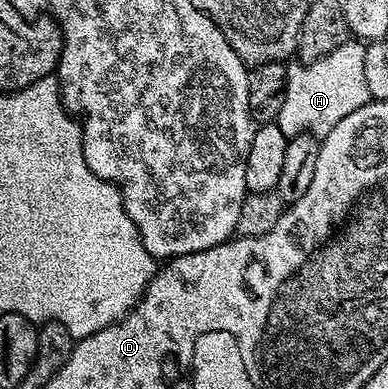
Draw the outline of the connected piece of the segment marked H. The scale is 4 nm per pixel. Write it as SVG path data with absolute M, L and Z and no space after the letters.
M357 39L345 41L319 61L298 63L298 130L321 139L344 115L359 109L366 93L365 66L366 45Z

